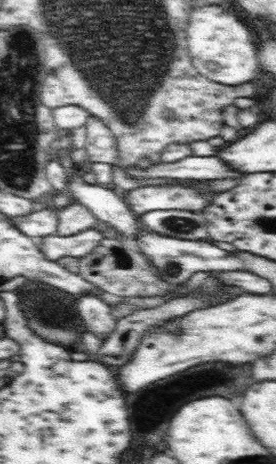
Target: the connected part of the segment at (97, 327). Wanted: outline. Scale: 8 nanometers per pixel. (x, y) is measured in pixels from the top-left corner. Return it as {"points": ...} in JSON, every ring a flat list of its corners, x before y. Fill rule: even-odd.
{"points":[[80,294,76,310,82,316,87,330,92,330,100,338,107,338,116,328,117,321,112,315,112,306,108,305,99,294]]}

